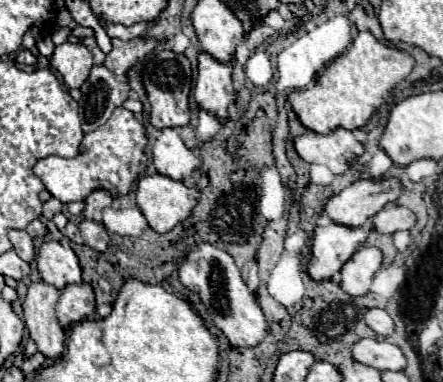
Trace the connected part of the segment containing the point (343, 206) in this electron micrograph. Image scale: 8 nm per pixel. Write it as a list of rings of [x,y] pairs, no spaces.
[[[396,176],[390,178],[360,178],[340,194],[326,202],[326,214],[340,224],[364,226],[386,204],[394,202],[402,194],[402,182]]]

